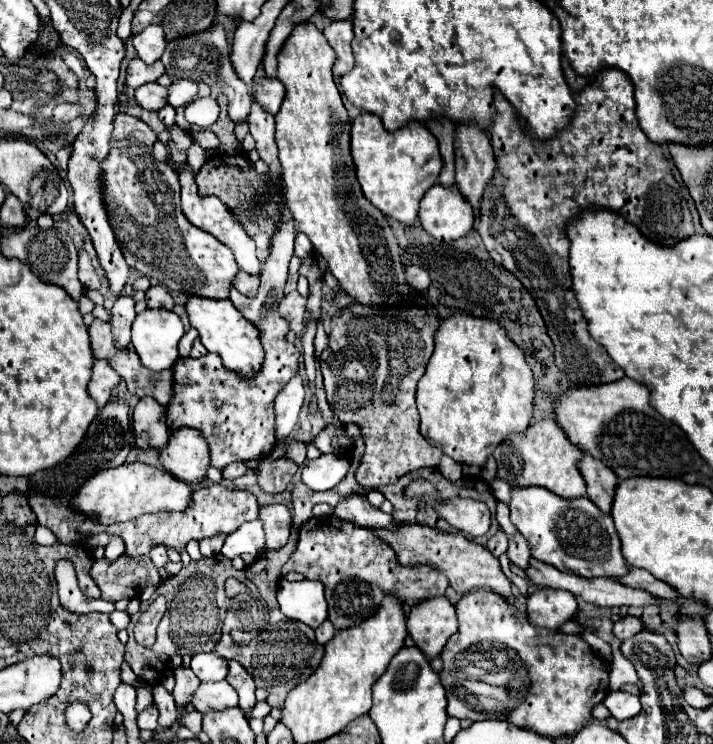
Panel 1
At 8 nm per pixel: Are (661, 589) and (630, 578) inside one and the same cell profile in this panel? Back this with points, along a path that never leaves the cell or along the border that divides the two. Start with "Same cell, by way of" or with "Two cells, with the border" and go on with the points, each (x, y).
Same cell, by way of (646, 584)

